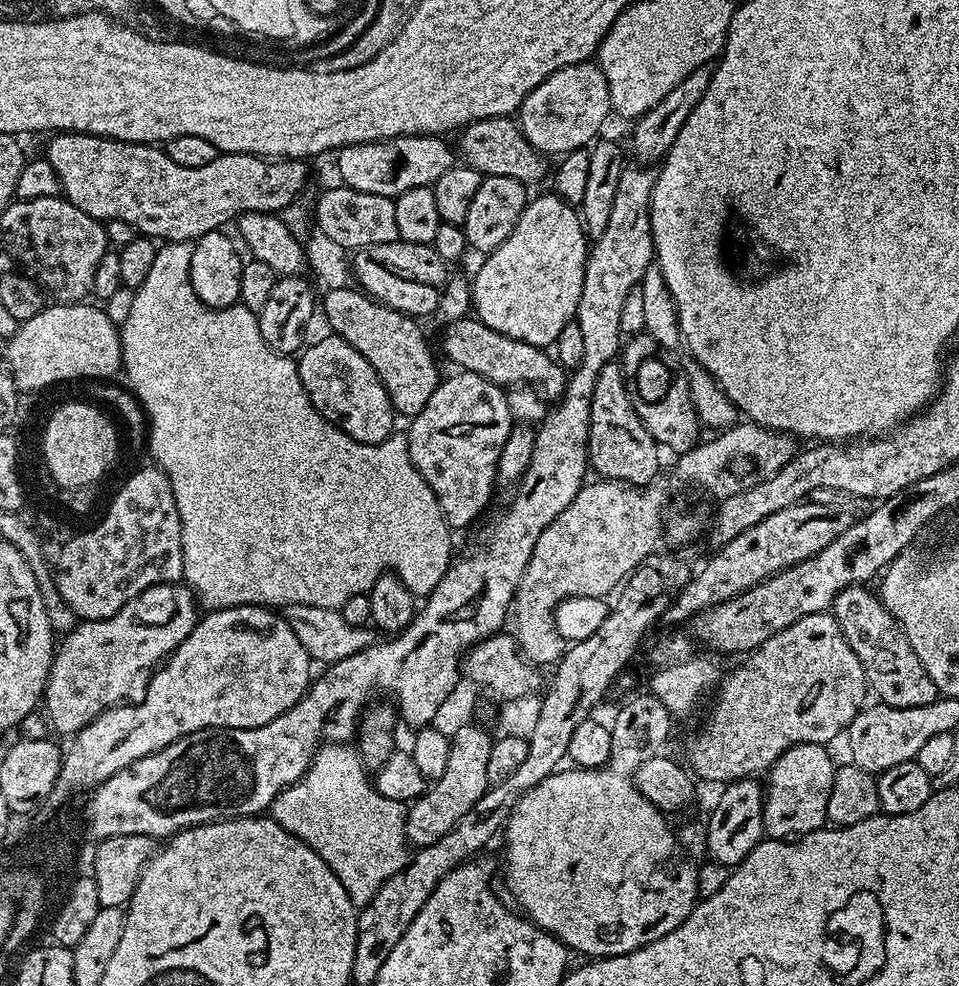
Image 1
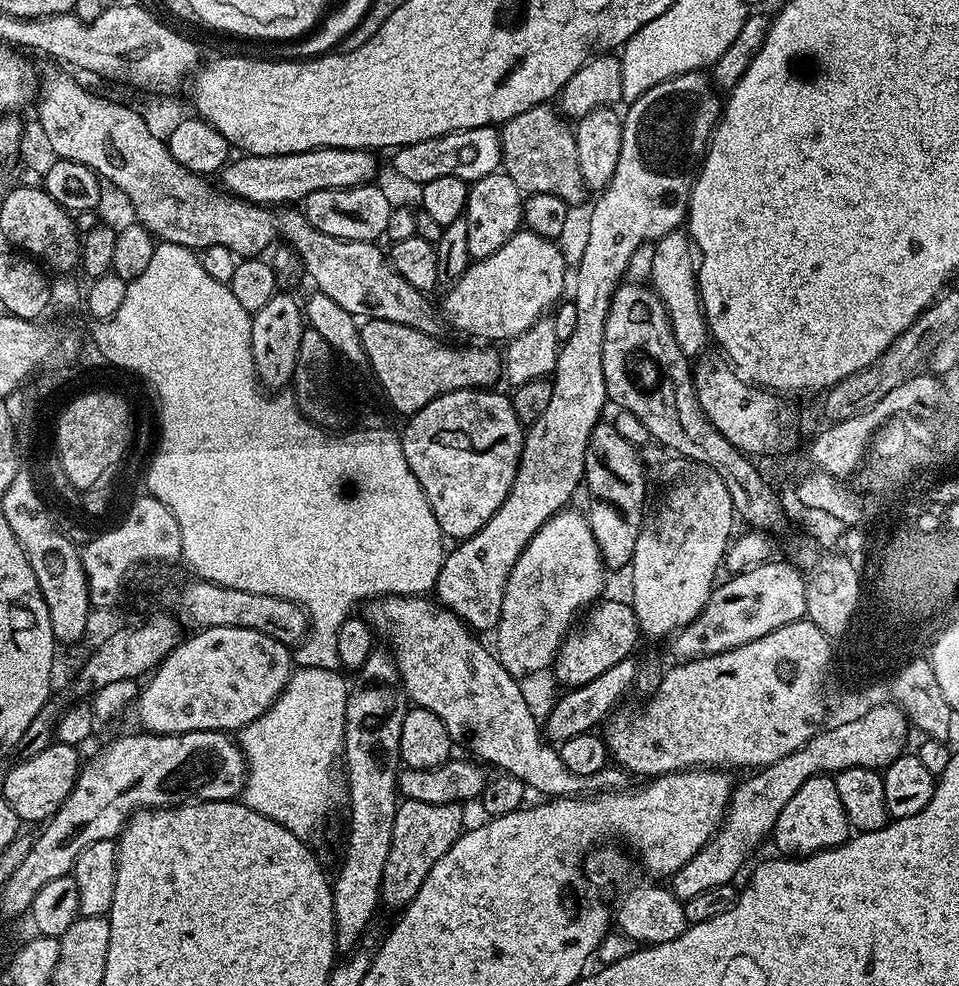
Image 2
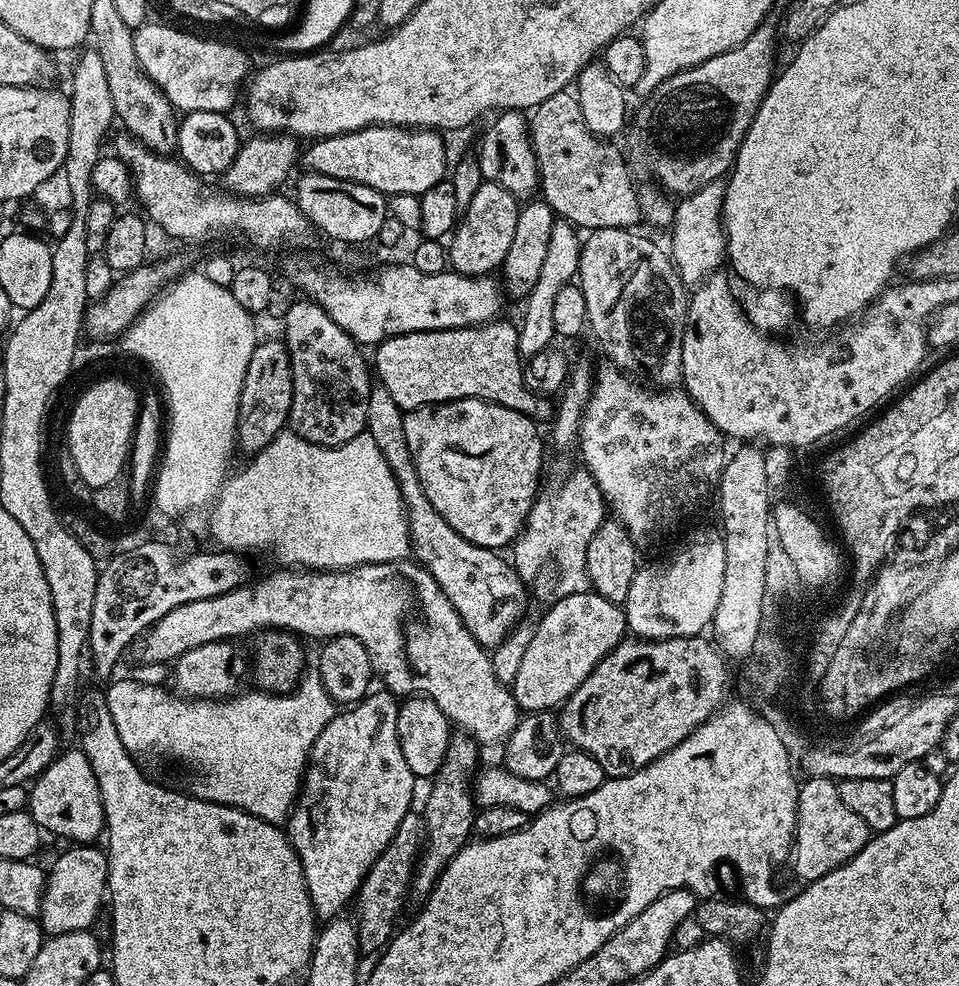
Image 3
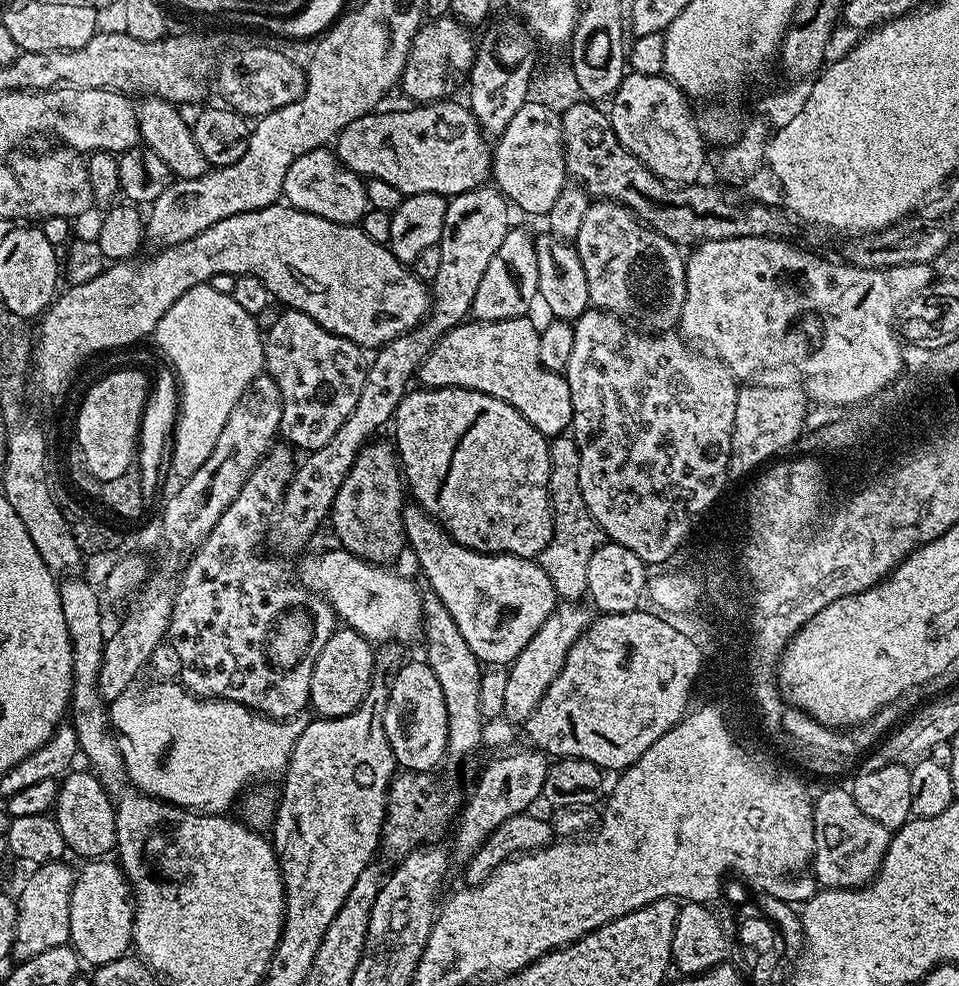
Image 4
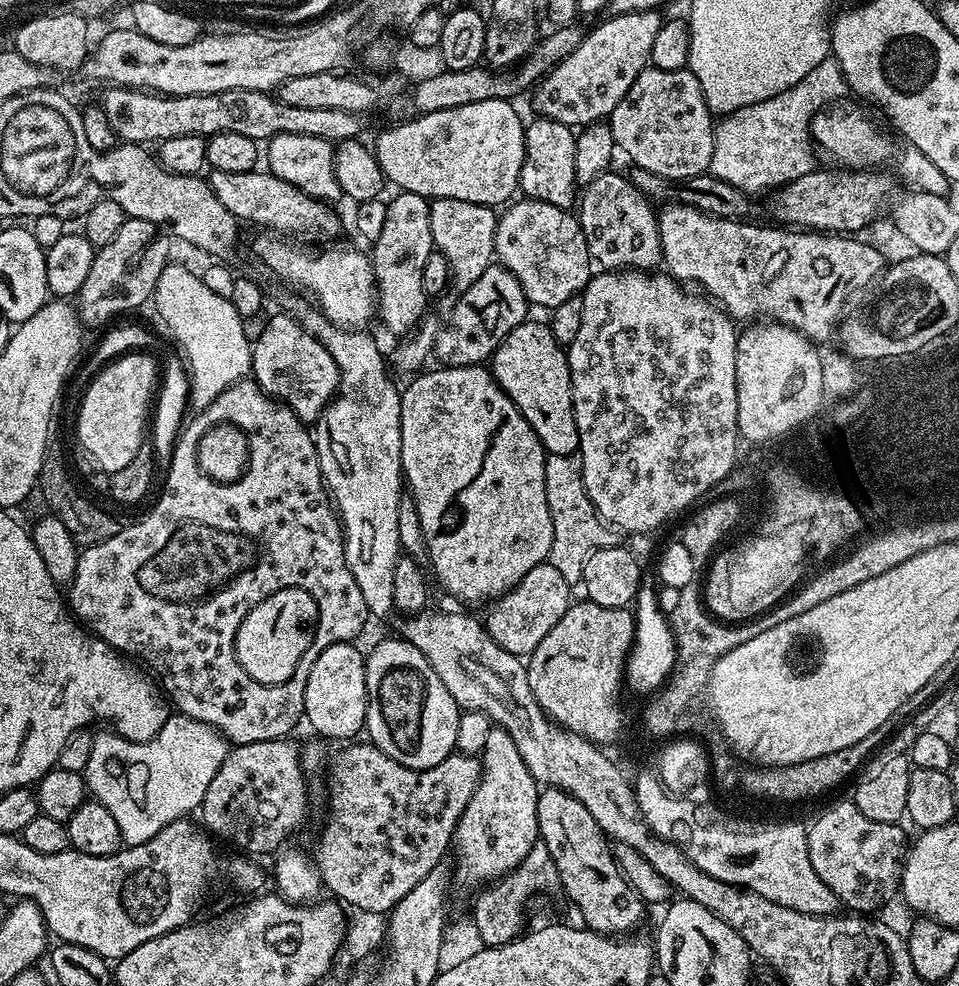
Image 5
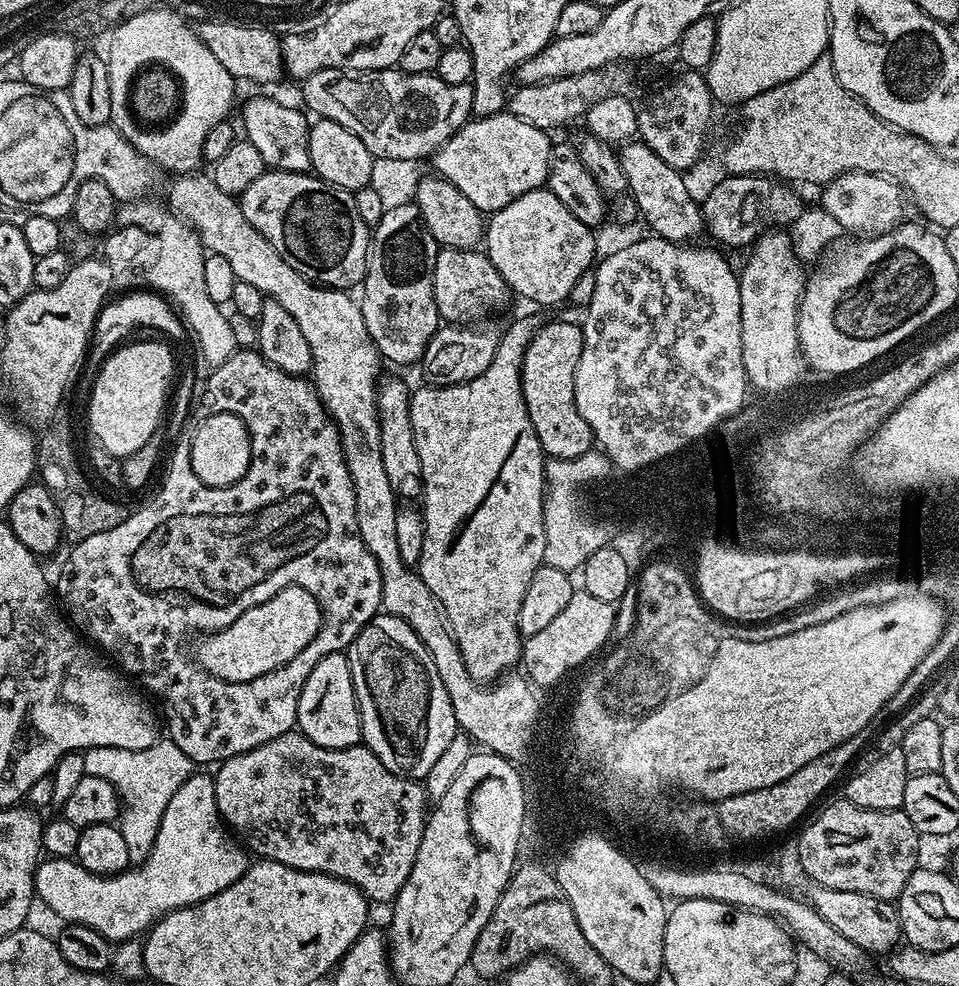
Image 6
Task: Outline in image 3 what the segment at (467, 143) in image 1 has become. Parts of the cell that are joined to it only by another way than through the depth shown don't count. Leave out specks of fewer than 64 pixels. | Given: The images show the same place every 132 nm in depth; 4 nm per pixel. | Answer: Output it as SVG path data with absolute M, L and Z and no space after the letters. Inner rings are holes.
M565 90L546 98L538 107L531 109L528 120L528 136L536 155L540 171L539 195L547 202L557 217L567 220L580 230L605 230L604 228L632 228L641 223L637 185L632 185L624 156L615 148L615 143L595 136L582 118L582 106L578 106L575 95Z

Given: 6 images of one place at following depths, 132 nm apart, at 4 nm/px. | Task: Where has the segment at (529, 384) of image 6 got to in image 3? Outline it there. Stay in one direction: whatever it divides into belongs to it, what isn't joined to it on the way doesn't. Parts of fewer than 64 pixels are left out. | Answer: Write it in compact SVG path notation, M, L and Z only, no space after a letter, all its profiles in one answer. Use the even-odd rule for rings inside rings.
M497 318L473 328L451 328L433 332L411 332L386 338L375 345L374 376L405 413L427 404L448 400L489 400L518 410L537 422L551 421L551 399L534 394L524 381L524 364L518 350L520 333L515 323Z

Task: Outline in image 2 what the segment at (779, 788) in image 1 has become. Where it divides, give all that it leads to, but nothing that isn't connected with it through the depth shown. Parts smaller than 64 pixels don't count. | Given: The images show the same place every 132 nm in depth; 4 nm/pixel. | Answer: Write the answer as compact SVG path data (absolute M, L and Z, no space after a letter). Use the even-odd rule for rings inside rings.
M831 775L812 776L802 782L798 794L782 806L782 814L778 814L776 826L772 830L771 839L776 840L777 853L787 854L792 858L812 856L816 852L824 852L828 848L837 848L850 838L850 825L846 818L846 810L842 810L842 802L838 799L838 786Z

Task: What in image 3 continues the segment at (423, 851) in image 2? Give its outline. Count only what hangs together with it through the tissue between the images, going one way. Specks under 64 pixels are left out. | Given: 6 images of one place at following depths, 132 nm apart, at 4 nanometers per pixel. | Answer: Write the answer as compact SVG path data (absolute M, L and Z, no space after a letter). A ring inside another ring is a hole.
M409 814L398 822L398 830L394 830L394 838L382 850L382 854L368 868L363 882L354 897L354 919L356 933L360 943L361 953L379 953L388 947L389 940L397 931L396 915L404 904L404 899L409 899L412 887L412 873L418 863L424 842L424 822L419 815Z

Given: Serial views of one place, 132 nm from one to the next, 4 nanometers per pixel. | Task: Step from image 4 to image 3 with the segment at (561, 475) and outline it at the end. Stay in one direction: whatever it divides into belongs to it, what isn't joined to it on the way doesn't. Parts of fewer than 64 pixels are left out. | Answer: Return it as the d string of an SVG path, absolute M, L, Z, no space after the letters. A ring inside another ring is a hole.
M577 466L548 496L541 495L532 505L528 523L510 548L510 562L526 584L536 581L542 570L552 565L550 586L538 586L532 590L533 597L549 606L571 594L589 591L588 571L586 570L586 550L590 538L598 532L598 526L606 519L604 496L588 469Z

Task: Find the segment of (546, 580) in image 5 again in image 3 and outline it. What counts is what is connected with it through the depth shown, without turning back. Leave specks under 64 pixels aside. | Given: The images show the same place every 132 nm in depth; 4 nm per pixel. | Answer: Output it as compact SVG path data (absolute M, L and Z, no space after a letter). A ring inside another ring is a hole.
M373 387L370 402L366 406L366 431L370 438L374 438L378 450L382 450L386 466L390 466L400 487L412 543L411 555L415 563L424 567L434 582L438 582L442 594L450 598L450 606L454 606L458 618L462 618L472 637L483 648L497 648L512 629L525 619L524 603L530 600L529 593L524 593L526 584L512 564L505 557L504 560L500 557L503 555L499 551L483 548L462 538L462 534L454 531L446 518L442 518L434 506L430 506L430 498L426 498L422 490L414 458L410 454L410 442L406 442L405 415L404 409L394 402L394 398L390 398L385 388Z

